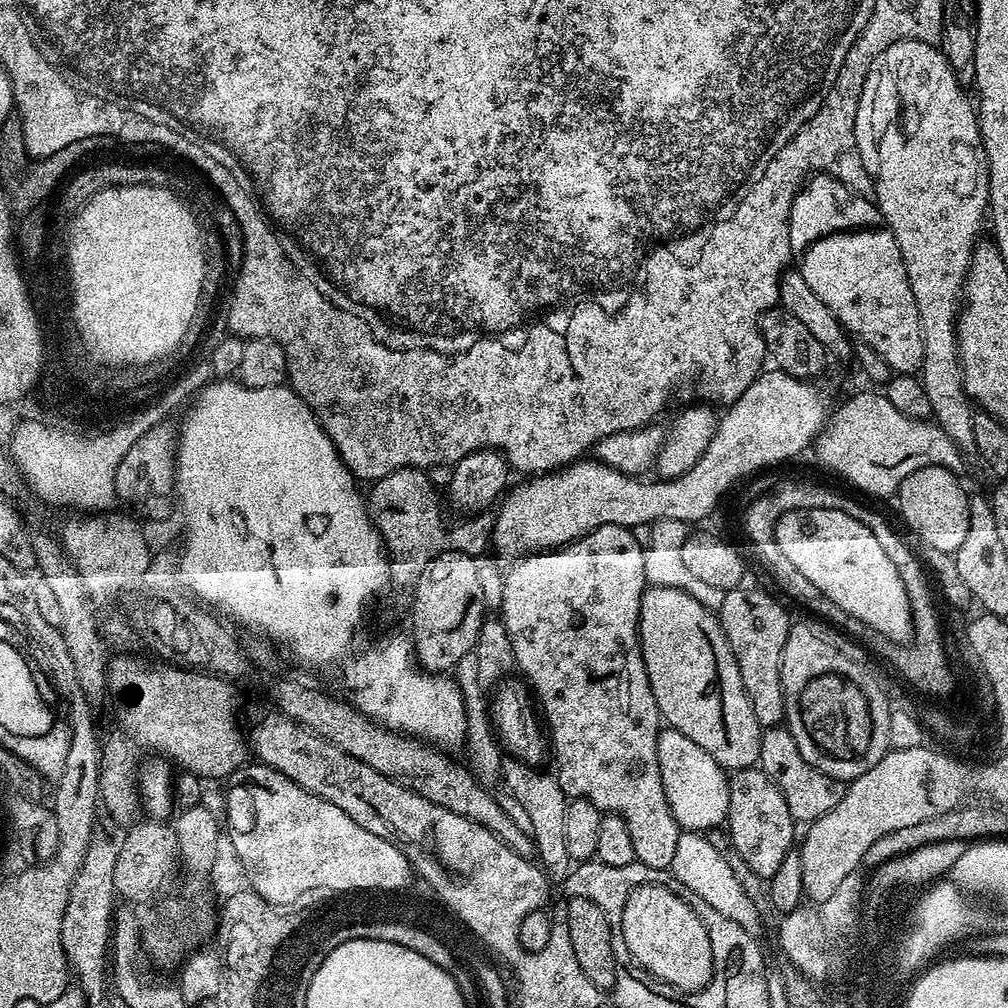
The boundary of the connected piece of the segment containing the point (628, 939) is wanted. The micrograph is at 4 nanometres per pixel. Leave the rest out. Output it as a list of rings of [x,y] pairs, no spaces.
[[[652,884],[646,886],[640,886],[637,888],[632,895],[628,896],[625,906],[620,910],[620,928],[618,924],[618,930],[622,932],[620,935],[621,941],[624,943],[625,951],[635,959],[633,960],[639,967],[647,971],[651,976],[666,981],[668,985],[674,986],[676,989],[684,992],[696,992],[703,989],[715,976],[715,968],[713,966],[713,948],[710,942],[709,932],[706,930],[705,926],[702,924],[701,919],[698,918],[698,914],[695,914],[692,907],[687,906],[686,903],[682,902],[676,894],[674,894],[669,888],[665,887],[663,884]]]

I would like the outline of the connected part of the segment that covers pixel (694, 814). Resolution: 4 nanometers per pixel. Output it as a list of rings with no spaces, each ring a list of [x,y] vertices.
[[[665,727],[658,738],[658,762],[670,810],[681,829],[704,834],[727,821],[730,806],[729,773],[721,768],[718,761],[710,758],[710,754],[706,754],[698,742],[690,742],[686,734]]]

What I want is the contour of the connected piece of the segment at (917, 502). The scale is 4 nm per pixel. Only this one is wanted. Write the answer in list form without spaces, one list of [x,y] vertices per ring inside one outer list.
[[[926,466],[922,470],[914,470],[910,478],[902,482],[898,493],[900,500],[900,512],[904,515],[906,523],[912,527],[912,532],[924,544],[929,544],[936,552],[948,552],[955,554],[958,546],[962,546],[966,539],[966,530],[970,530],[970,492],[960,485],[961,477],[957,473],[939,468],[938,466]]]

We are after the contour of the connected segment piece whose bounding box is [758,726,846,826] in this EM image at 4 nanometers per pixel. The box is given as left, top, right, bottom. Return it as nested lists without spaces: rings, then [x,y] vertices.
[[[787,727],[766,728],[760,734],[760,758],[758,766],[782,790],[782,798],[786,798],[786,806],[790,806],[792,819],[801,825],[813,824],[822,814],[830,814],[834,806],[844,797],[845,785],[822,770],[810,766],[806,758],[802,758],[802,750],[798,750],[798,742],[794,742]]]

